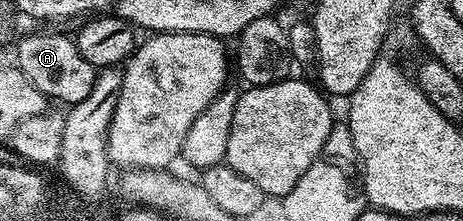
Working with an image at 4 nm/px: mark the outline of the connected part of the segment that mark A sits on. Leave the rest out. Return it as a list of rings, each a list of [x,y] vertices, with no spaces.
[[[34,31],[31,35],[26,35],[18,43],[18,60],[16,66],[18,70],[40,89],[40,93],[46,95],[47,100],[59,99],[65,105],[82,103],[88,93],[92,93],[92,85],[98,80],[98,71],[88,61],[84,61],[84,56],[80,54],[77,42],[66,35],[61,35],[58,31]]]

